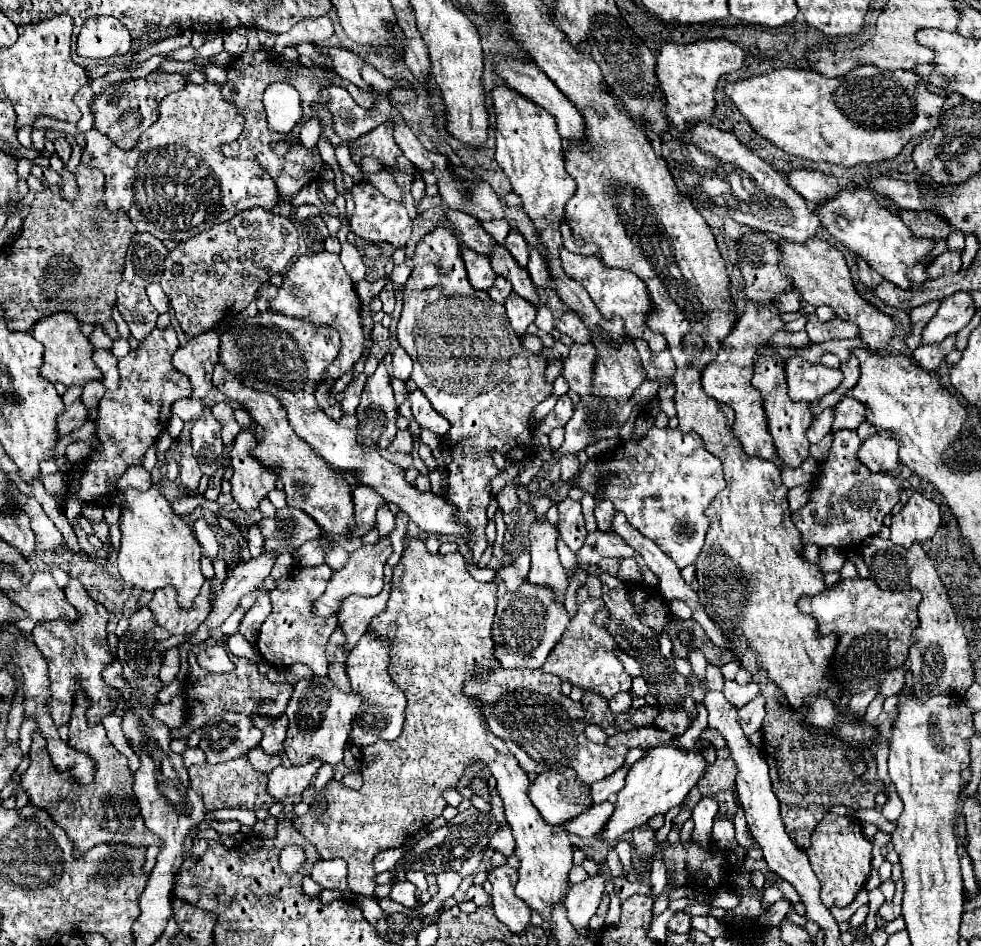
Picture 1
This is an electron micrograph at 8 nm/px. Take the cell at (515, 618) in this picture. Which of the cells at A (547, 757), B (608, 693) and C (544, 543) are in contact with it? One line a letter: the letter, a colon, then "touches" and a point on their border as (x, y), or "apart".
A: touches (516, 668)
B: touches (555, 644)
C: touches (545, 589)

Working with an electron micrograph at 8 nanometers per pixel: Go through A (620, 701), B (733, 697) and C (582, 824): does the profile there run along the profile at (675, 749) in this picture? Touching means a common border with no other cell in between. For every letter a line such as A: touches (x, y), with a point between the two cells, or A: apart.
A: apart
B: apart
C: touches (607, 820)

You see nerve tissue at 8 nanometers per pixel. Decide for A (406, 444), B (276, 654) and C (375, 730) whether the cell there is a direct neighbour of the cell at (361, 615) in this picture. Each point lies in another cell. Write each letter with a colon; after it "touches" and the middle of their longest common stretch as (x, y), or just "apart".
A: apart
B: touches (335, 622)
C: touches (358, 641)

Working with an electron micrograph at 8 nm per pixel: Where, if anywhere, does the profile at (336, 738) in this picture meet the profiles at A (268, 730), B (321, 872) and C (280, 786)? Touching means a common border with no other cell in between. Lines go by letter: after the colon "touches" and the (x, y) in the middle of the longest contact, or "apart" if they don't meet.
A: touches (286, 731)
B: apart
C: touches (309, 762)

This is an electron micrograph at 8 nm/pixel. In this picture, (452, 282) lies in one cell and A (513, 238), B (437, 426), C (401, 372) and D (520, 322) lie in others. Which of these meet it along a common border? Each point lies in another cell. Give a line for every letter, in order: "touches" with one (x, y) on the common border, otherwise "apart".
A: apart
B: touches (435, 410)
C: touches (411, 361)
D: touches (509, 321)

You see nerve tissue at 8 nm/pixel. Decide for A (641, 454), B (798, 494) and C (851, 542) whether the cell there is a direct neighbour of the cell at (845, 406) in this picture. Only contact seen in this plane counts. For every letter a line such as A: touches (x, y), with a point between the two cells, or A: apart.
A: apart
B: apart
C: touches (844, 429)

